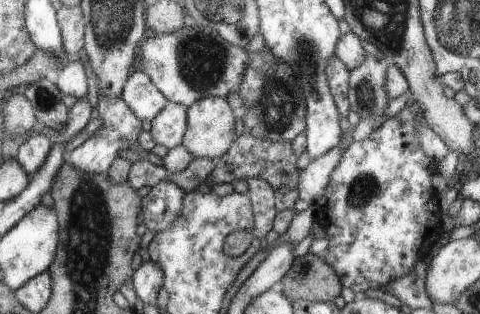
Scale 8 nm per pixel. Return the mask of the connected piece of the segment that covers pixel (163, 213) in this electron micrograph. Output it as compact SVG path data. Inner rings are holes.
M165 180L152 185L149 193L142 199L143 223L150 232L160 233L178 219L184 193L173 181Z

